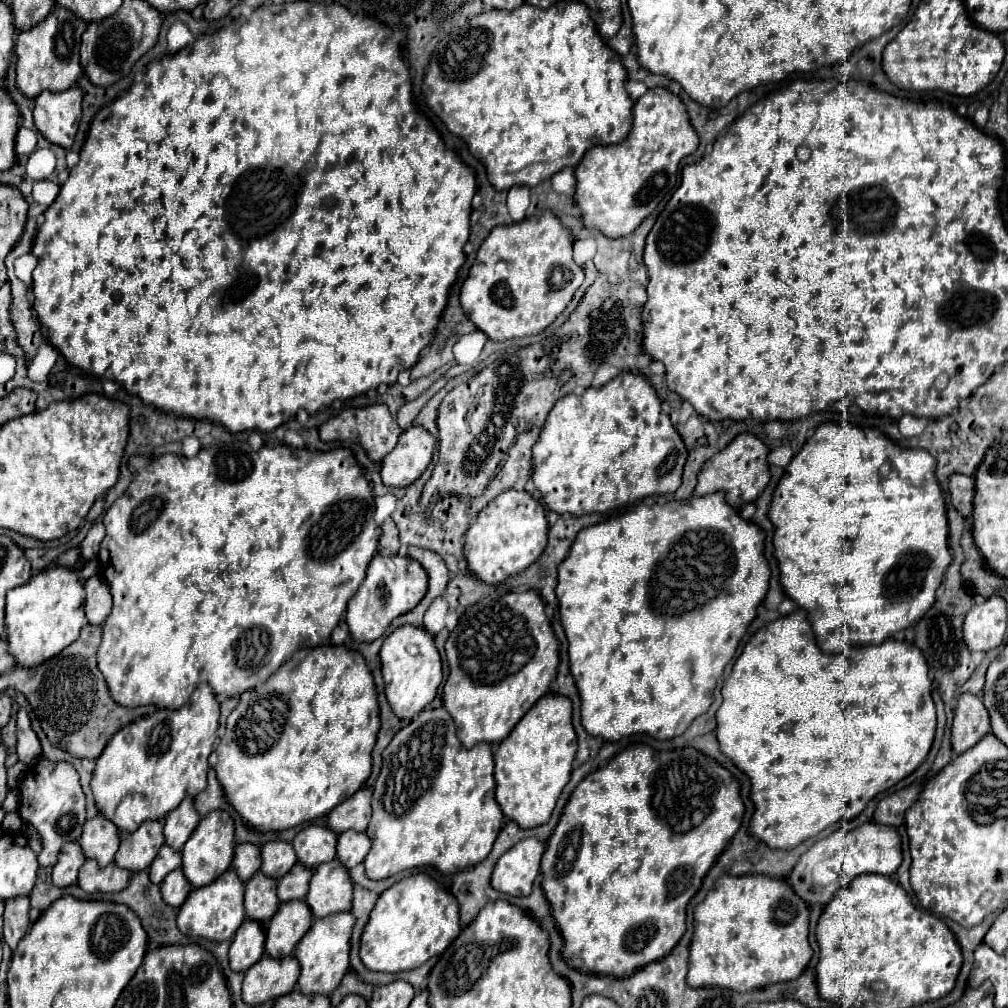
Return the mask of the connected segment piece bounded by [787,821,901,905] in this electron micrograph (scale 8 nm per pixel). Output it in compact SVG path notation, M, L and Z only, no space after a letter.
M873 821L863 823L855 829L839 829L825 839L819 839L793 867L787 877L791 889L807 905L827 905L837 895L837 889L849 885L857 875L879 873L891 877L901 865L901 837L897 829L877 825Z

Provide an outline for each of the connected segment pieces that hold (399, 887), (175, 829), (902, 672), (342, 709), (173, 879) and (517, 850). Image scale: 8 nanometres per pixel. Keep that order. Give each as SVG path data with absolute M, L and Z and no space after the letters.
M417 873L383 891L361 933L359 957L369 971L401 973L417 969L433 955L443 953L459 935L459 909L453 895L429 875Z
M185 799L177 809L169 811L165 815L165 827L163 827L165 845L169 845L171 849L181 851L185 841L189 839L189 835L197 827L199 819L201 817L193 807L193 799Z
M795 609L791 615L779 617L767 623L765 627L761 627L745 645L743 653L735 661L733 671L721 689L723 703L717 709L717 729L715 729L721 751L751 781L751 801L755 805L755 813L749 823L749 833L759 837L771 849L793 849L805 839L819 835L825 827L837 823L839 819L843 817L851 819L853 815L859 815L877 793L893 787L895 783L911 775L927 757L933 737L935 737L935 703L931 697L931 689L933 687L929 679L929 667L925 665L921 651L911 643L887 639L881 645L865 646L861 649L860 659L856 660L847 655L829 655L829 653L819 651L811 625L807 621L807 613L803 609Z
M321 645L321 647L313 647L313 649L301 649L301 651L293 653L293 657L289 661L285 661L281 665L281 669L277 669L277 673L273 673L269 677L269 681L265 681L263 685L241 695L237 709L227 719L227 731L215 749L215 753L219 757L219 761L215 765L215 773L223 787L227 803L243 817L243 821L247 825L251 825L253 829L257 829L261 833L285 831L285 829L297 827L301 823L325 817L335 805L339 805L343 799L351 797L355 791L359 791L363 787L363 783L371 775L371 751L375 745L379 725L381 725L381 721L379 721L379 713L377 713L375 683L373 683L373 677L371 677L371 671L369 671L365 659L357 651L349 651L341 645Z
M175 869L173 873L169 873L165 877L165 881L161 883L161 895L163 895L163 901L169 905L169 907L181 907L185 897L189 895L191 891L191 885L189 881L185 879L183 871L181 869Z
M535 837L513 845L513 849L503 853L503 857L497 861L491 875L491 887L507 895L527 897L533 889L535 877L539 875L543 851L545 843L537 841Z

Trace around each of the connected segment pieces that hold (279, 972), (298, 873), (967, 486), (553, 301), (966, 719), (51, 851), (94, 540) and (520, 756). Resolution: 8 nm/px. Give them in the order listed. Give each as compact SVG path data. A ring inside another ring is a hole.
M293 955L273 959L261 957L247 973L243 981L243 1001L247 1005L261 1005L291 993L297 985L299 963Z
M293 865L293 869L277 881L277 897L279 901L293 901L303 899L309 889L309 877L313 875L311 869L301 869L301 865Z
M951 473L949 475L949 493L951 493L951 505L963 515L971 517L973 507L973 491L975 481L963 473Z
M547 209L521 223L495 227L481 243L469 277L461 287L459 301L465 315L491 341L507 341L545 331L569 305L575 289L585 279L583 269L573 261L571 253L573 239L569 229ZM555 269L563 271L561 289L549 285L549 277Z
M963 693L957 701L953 725L951 725L951 745L953 751L965 753L977 741L981 741L987 733L991 733L989 713L981 701L981 697Z
M39 759L35 765L27 767L27 775L21 783L21 805L19 815L25 823L33 825L41 837L41 853L37 855L39 865L49 867L57 863L57 855L63 843L77 841L85 823L85 793L81 791L77 771L65 761L51 763Z
M97 521L97 523L89 529L87 537L85 537L83 543L81 543L81 557L83 557L83 559L93 559L93 557L99 553L99 545L101 545L103 537L105 537L105 525L103 525L101 521Z
M553 693L541 697L495 751L495 801L505 817L521 829L549 821L553 805L569 781L575 753L577 735L571 725L571 701Z

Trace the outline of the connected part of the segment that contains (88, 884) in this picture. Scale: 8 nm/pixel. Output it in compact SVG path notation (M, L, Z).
M85 861L79 869L79 887L87 893L117 893L129 885L131 871L117 867L115 863L99 867L95 861Z

